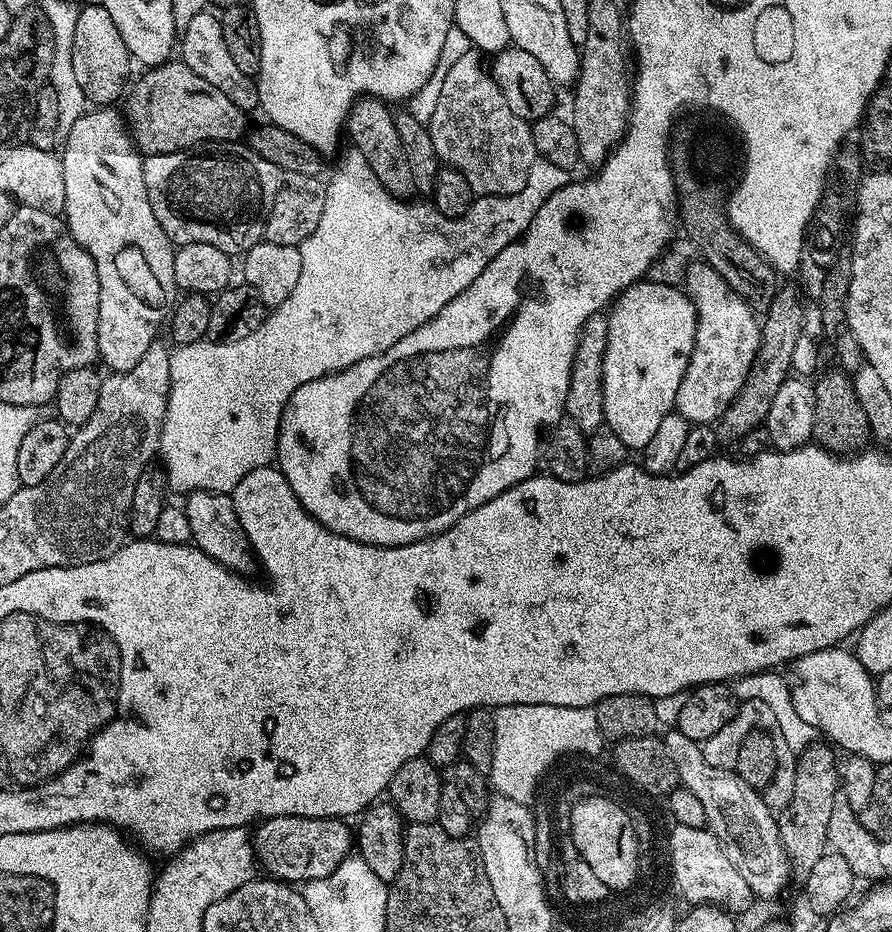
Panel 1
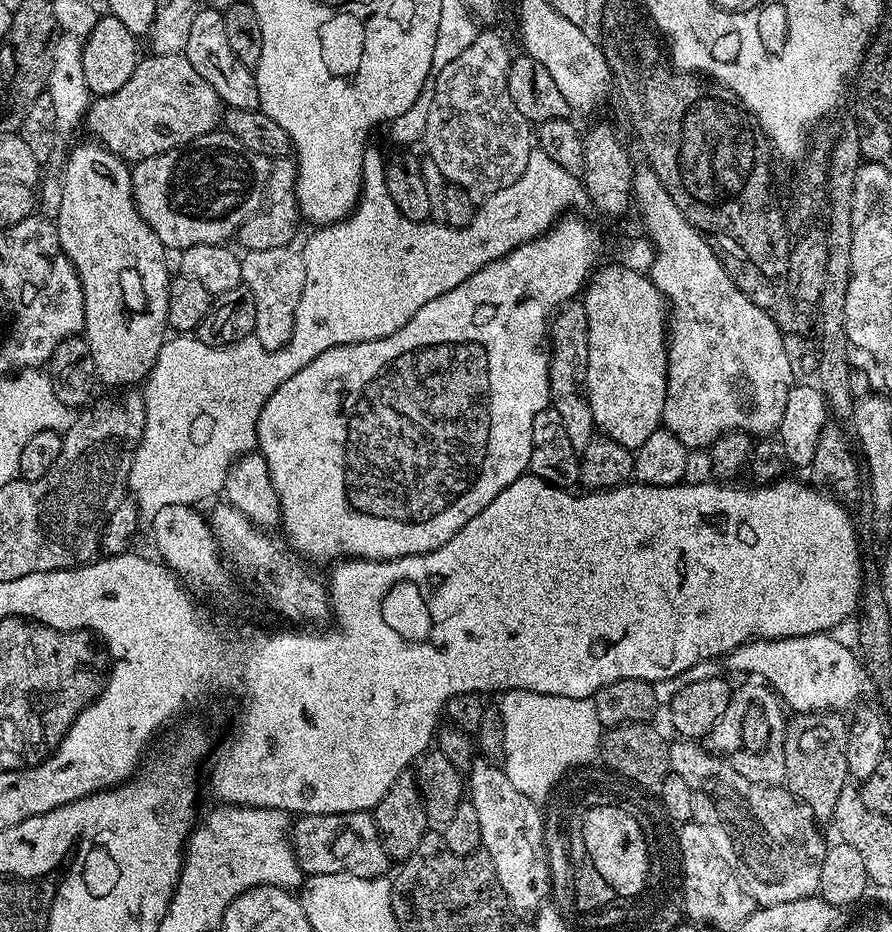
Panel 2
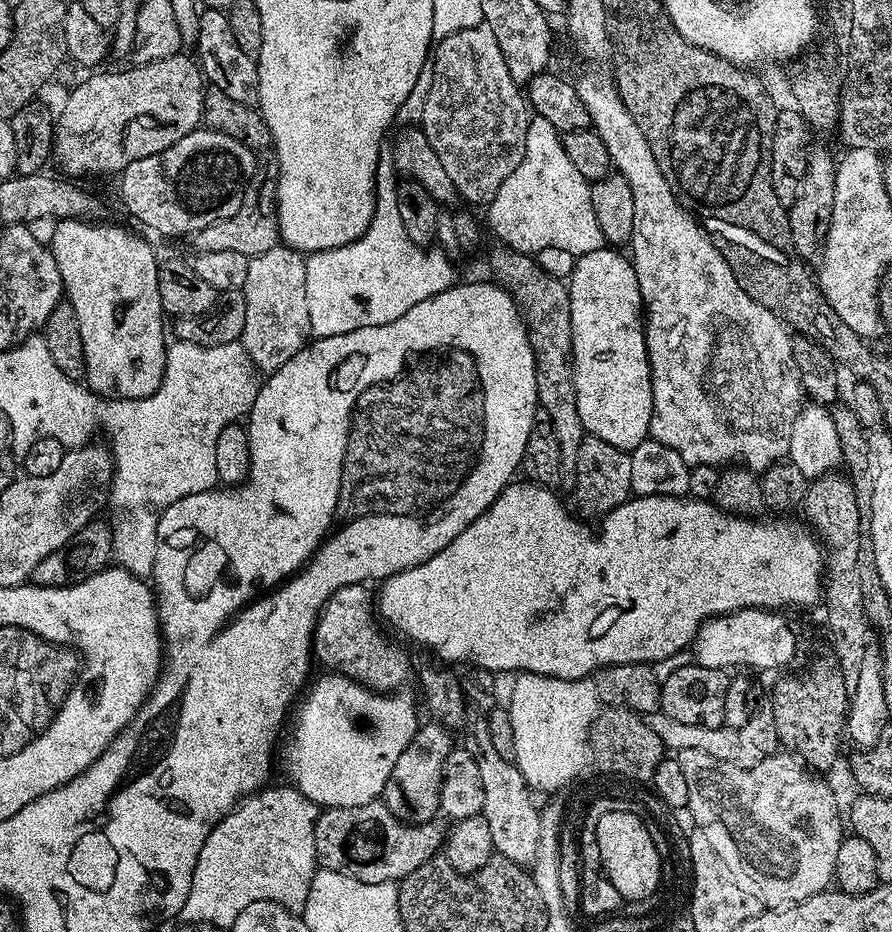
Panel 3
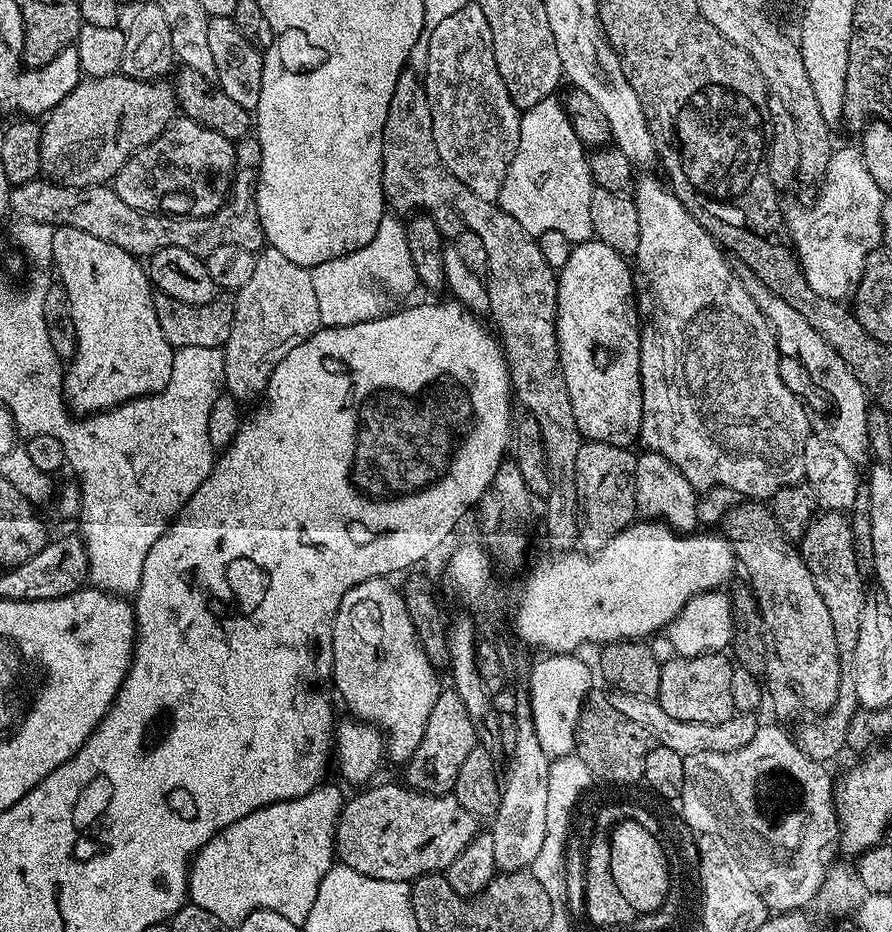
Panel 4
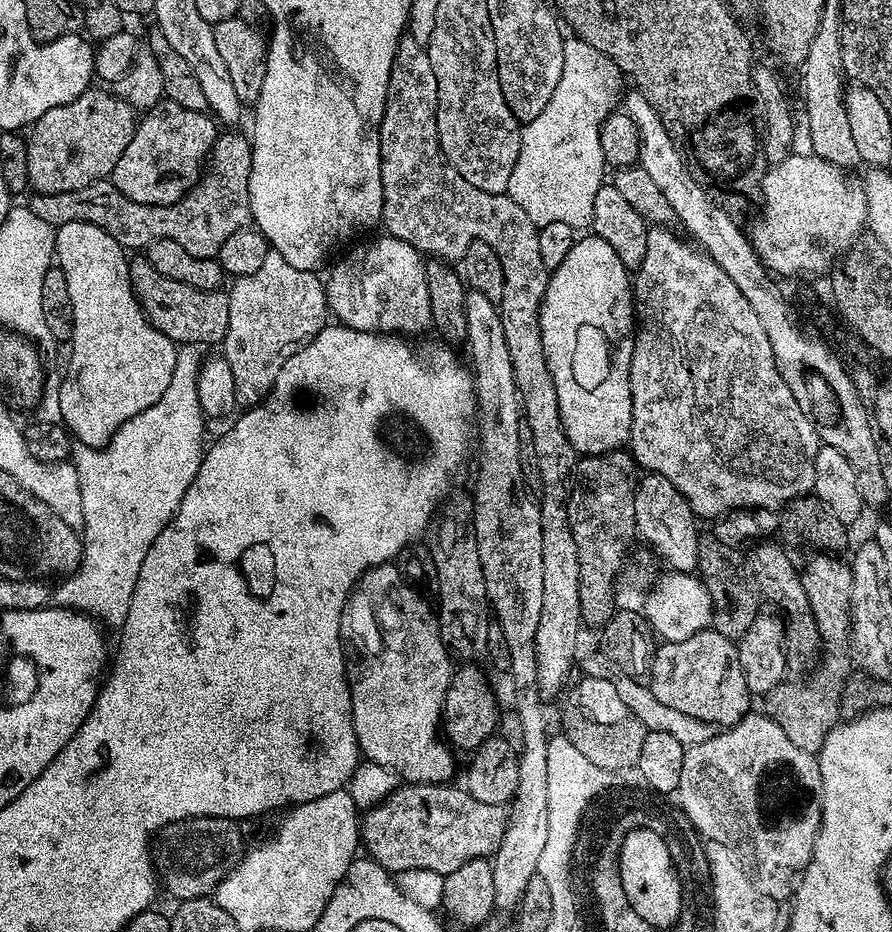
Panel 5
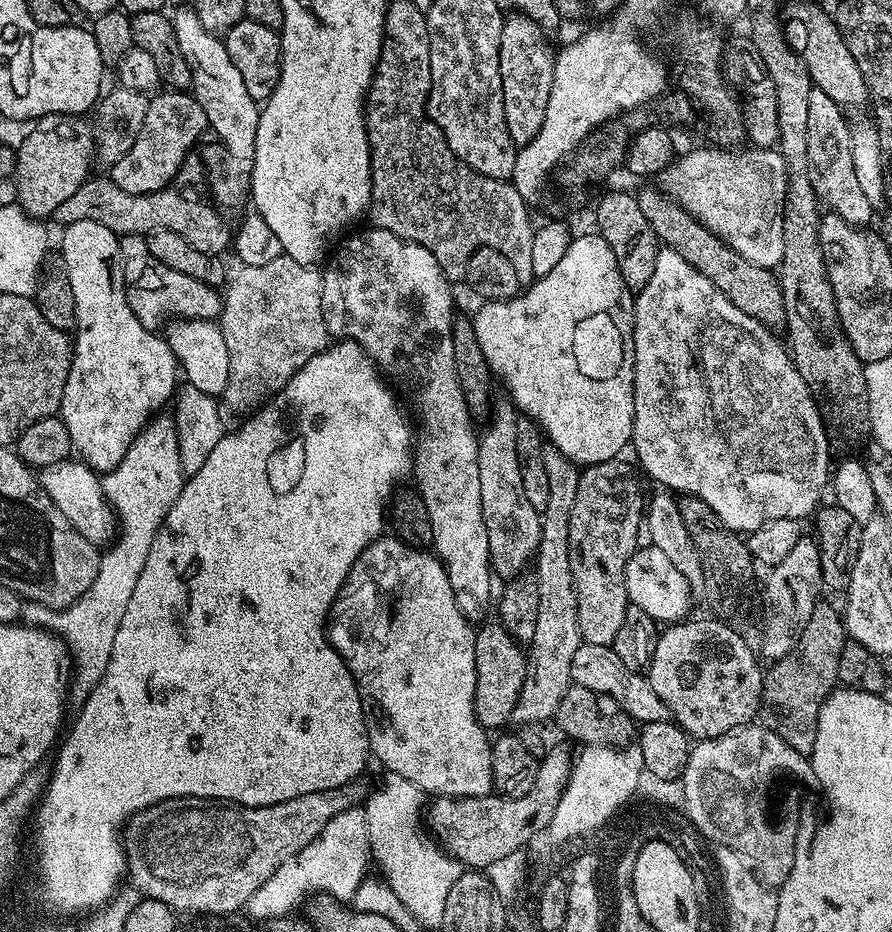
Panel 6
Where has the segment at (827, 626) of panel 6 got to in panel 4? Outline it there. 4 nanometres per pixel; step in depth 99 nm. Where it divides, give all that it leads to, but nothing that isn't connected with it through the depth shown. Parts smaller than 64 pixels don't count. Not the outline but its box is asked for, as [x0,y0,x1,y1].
[794,510,866,762]

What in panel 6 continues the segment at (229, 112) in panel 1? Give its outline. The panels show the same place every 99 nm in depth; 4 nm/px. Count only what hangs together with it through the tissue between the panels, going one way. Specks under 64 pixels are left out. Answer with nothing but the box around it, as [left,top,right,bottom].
[16,112,96,218]

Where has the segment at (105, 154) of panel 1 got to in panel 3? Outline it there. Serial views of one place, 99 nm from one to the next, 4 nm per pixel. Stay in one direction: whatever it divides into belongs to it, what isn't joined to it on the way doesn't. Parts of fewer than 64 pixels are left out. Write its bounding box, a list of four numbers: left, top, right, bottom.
[50,219,168,400]

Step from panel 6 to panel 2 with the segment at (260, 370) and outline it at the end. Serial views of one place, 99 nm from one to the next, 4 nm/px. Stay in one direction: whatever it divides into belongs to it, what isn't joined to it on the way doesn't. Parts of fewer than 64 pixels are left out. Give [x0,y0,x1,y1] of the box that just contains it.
[240,247,306,348]

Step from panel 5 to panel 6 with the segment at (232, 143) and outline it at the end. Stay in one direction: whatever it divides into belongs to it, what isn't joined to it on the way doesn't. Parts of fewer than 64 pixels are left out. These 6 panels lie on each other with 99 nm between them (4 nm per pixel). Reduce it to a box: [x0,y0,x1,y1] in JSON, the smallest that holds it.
[54,154,234,256]

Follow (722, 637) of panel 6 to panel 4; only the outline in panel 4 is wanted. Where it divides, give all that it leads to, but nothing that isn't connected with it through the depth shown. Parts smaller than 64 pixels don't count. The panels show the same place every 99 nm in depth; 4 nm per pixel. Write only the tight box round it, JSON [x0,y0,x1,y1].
[658,652,737,722]

